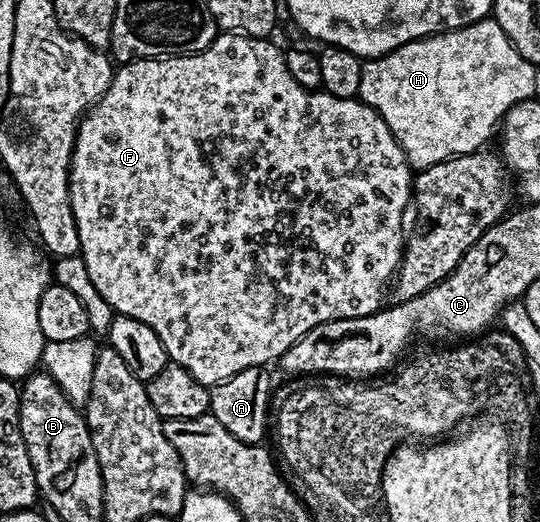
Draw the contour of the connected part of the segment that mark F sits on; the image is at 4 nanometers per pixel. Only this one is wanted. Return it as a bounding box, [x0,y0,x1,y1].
[71,32,413,386]

